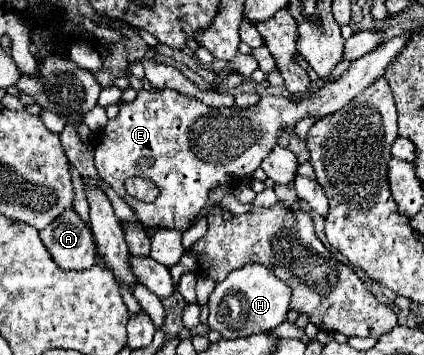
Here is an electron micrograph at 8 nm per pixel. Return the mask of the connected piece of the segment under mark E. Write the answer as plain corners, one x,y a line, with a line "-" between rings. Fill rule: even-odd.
408,32
382,42
360,60
354,60
336,82
328,82
310,98
300,100
268,94
250,108
210,108
180,92
160,90
158,94
152,94
142,90
134,102
120,104
118,118
110,120
100,132
94,146
94,166
100,178
132,206
144,226
162,226
184,232
206,208
212,190
250,178
278,144
284,128
294,128
298,120
308,116
314,116
316,120
324,118
364,92
376,76
384,74
390,60
400,54
404,40
408,40
-
132,176
150,178
160,188
158,198
154,202
140,202
130,196
124,182

